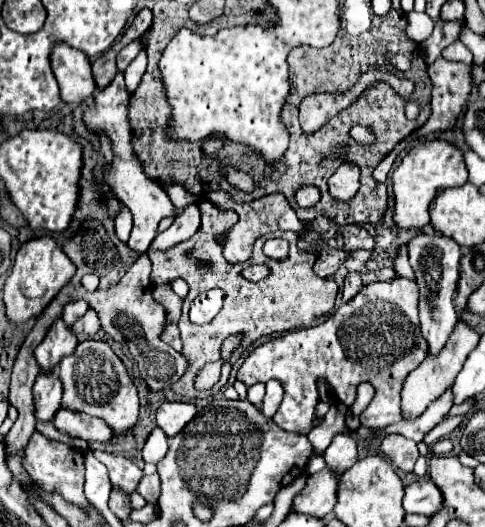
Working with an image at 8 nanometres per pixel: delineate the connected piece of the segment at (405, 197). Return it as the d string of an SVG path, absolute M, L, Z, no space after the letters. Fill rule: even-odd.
M444 139L418 143L406 153L406 157L394 169L392 175L394 197L396 197L396 209L394 209L396 225L402 229L422 229L430 221L428 207L436 197L436 193L448 187L460 187L466 181L468 181L468 169L464 165L464 153L456 145Z

